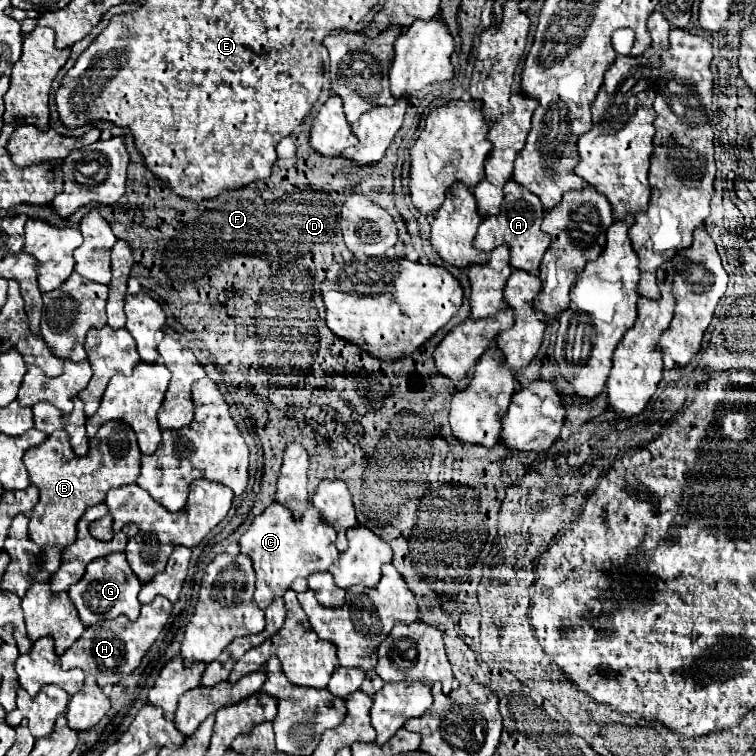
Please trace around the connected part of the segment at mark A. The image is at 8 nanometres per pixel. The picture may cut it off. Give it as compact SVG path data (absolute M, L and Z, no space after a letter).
M512 180L504 186L504 200L502 200L502 210L496 218L486 218L482 220L478 234L474 238L474 248L482 252L492 252L496 246L506 244L510 248L510 266L516 270L524 272L538 272L540 260L550 246L550 238L540 230L542 224L542 206L540 200L534 194L528 194L522 186L516 186Z

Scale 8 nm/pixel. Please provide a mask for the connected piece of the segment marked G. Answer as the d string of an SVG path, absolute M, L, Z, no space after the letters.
M110 554L108 558L100 558L100 562L92 562L92 566L88 566L84 578L80 582L76 582L76 586L68 588L68 596L72 598L84 626L94 626L106 618L112 620L122 614L134 622L138 618L140 606L142 606L138 602L140 588L142 588L142 584L132 574L124 554Z

